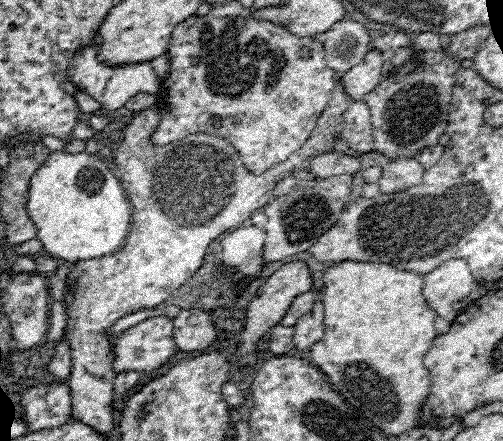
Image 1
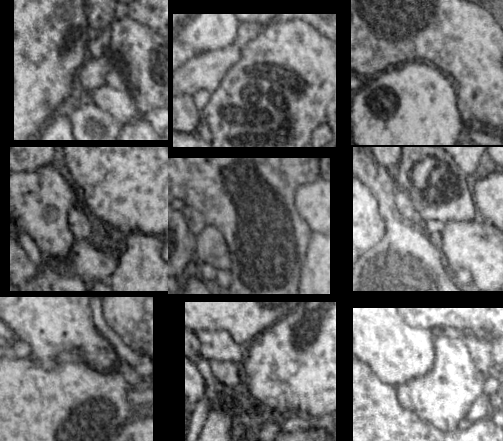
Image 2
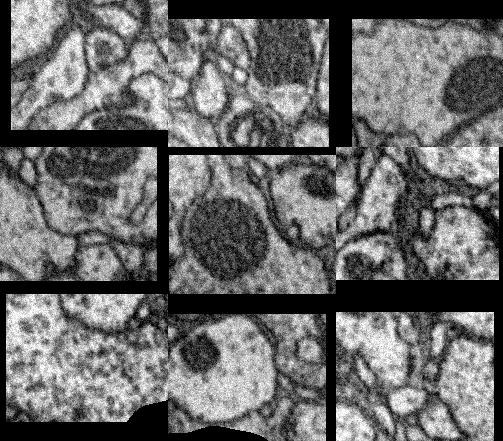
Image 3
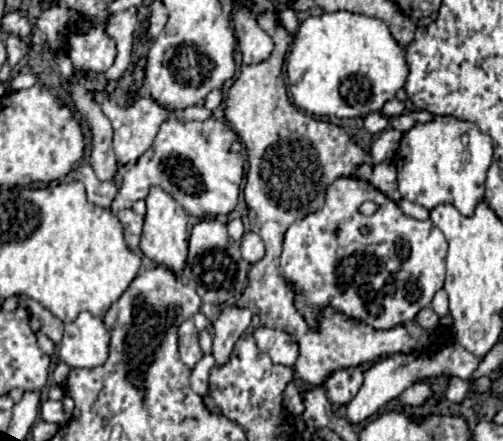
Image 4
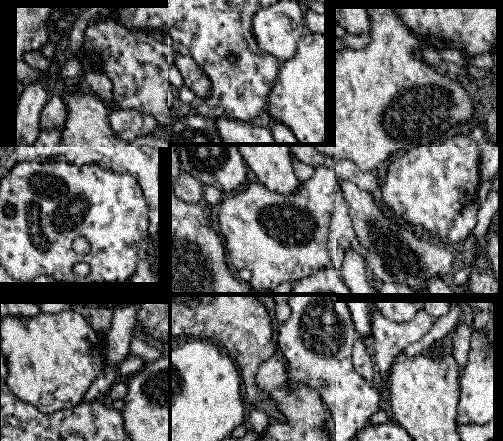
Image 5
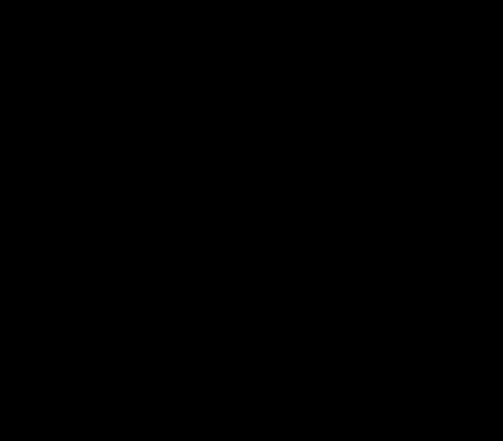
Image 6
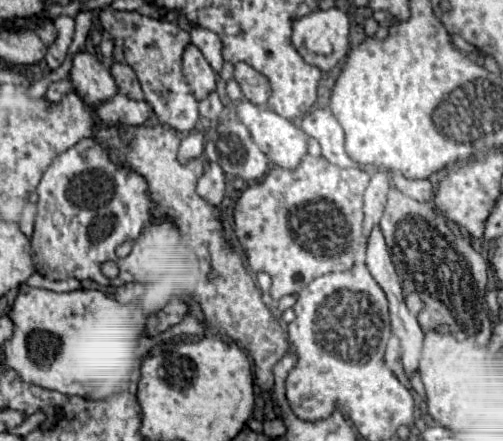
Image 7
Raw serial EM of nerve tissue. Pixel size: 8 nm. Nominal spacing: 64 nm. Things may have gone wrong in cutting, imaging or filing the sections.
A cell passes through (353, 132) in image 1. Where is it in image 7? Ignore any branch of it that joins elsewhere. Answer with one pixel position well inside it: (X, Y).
(10, 140)

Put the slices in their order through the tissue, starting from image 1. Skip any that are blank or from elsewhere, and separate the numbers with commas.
1, 2, 3, 4, 5, 7

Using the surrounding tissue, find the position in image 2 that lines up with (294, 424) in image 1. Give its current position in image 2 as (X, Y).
(308, 366)

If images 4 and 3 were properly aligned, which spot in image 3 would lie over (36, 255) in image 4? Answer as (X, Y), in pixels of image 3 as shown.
(437, 63)

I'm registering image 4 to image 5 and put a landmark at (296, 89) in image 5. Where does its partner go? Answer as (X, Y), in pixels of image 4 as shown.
(100, 280)

